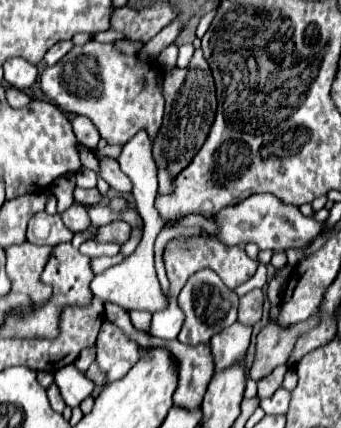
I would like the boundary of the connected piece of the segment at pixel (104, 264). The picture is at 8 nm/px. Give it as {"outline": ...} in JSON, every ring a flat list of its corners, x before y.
{"outline":[[121,253,117,257,95,257,95,259,91,259,91,267,95,273,103,273,105,269,109,269,111,265,117,265,121,261,123,261]]}

